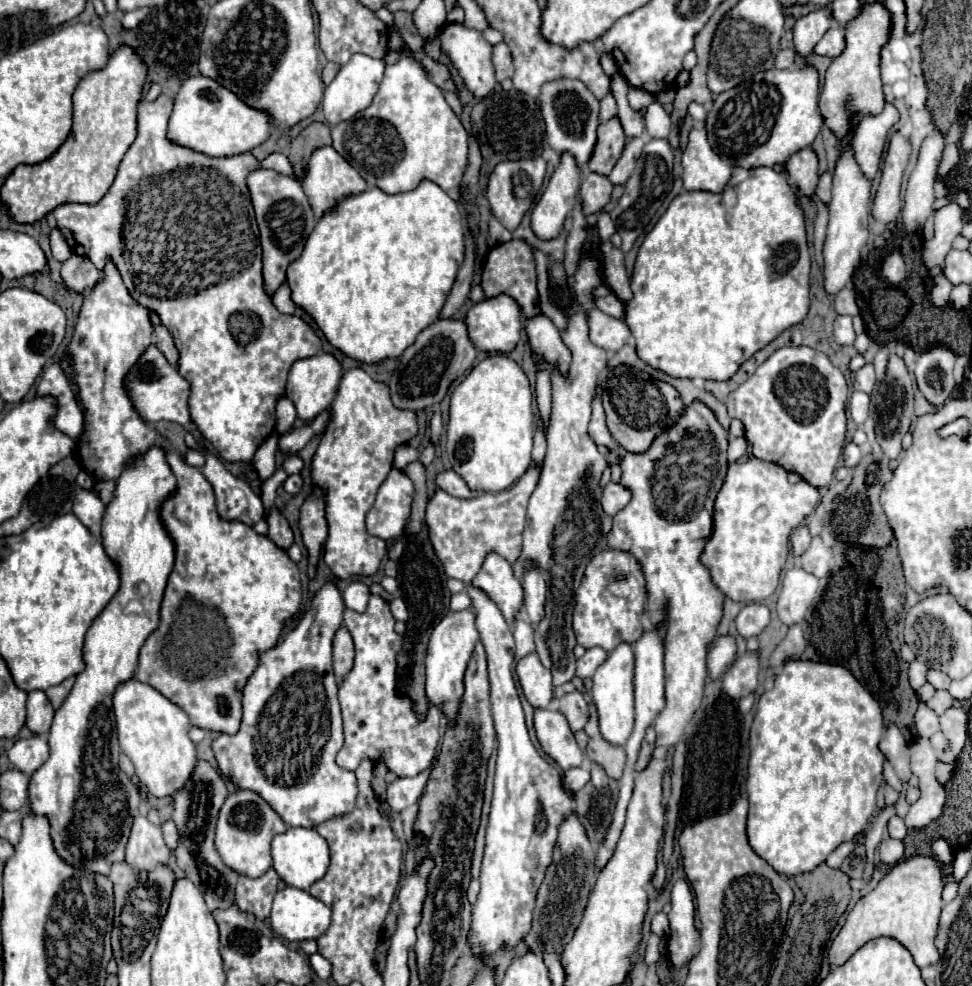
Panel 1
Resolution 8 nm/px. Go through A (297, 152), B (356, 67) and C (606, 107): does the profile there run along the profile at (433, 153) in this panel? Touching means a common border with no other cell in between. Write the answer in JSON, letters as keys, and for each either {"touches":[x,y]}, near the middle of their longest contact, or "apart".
{"A":{"touches":[331,136]},"B":{"touches":[368,105]},"C":"apart"}

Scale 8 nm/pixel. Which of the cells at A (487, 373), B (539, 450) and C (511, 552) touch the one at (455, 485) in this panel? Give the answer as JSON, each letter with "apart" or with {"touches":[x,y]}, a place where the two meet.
{"A":{"touches":[463,479]},"B":"apart","C":{"touches":[455,496]}}

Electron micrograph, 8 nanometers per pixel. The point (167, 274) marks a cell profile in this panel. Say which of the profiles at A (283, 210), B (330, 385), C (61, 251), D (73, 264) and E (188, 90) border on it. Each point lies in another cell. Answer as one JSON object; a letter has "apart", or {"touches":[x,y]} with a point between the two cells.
{"A":{"touches":[258,231]},"B":{"touches":[293,364]},"C":{"touches":[65,239]},"D":{"touches":[89,261]},"E":{"touches":[191,147]}}

